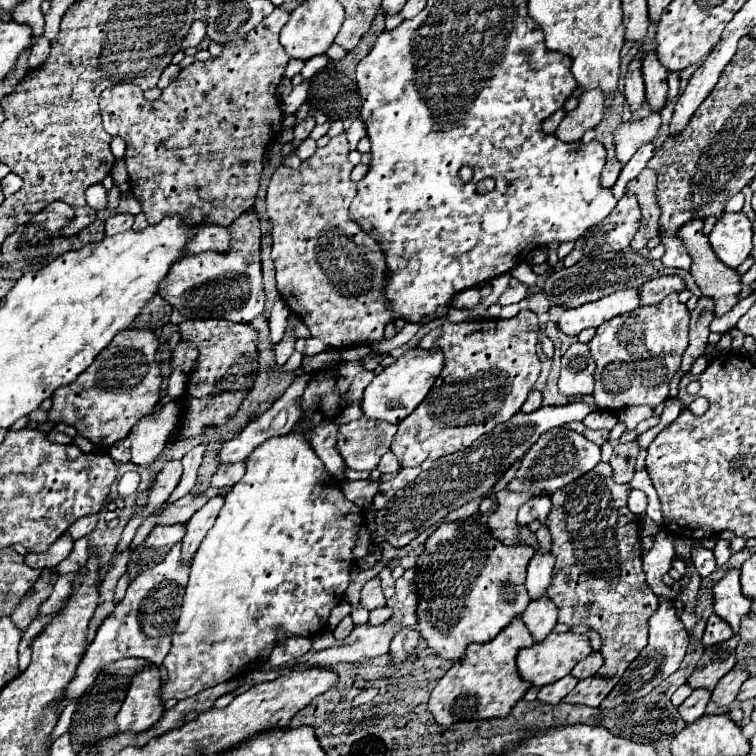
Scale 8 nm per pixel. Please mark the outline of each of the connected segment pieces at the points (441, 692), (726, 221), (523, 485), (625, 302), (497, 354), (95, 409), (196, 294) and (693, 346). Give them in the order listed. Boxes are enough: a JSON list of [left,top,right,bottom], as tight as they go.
[[428,616,534,728],[710,212,752,268],[506,426,600,494],[558,288,640,336],[392,310,540,466],[48,328,160,448],[160,212,264,322],[670,296,714,398]]

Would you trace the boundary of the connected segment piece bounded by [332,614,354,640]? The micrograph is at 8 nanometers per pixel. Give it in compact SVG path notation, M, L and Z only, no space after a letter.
M350 614L346 616L346 618L342 618L342 622L334 628L334 636L340 640L340 638L346 638L350 632L352 632L352 628L354 628L354 622L352 622L352 618L350 618Z

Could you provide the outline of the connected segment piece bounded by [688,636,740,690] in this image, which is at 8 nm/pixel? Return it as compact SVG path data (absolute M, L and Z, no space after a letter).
M732 636L730 640L726 640L722 644L706 648L704 656L700 658L700 664L688 678L688 684L692 688L712 690L716 686L716 682L734 668L734 664L736 664L734 648L738 642L740 642L740 636Z

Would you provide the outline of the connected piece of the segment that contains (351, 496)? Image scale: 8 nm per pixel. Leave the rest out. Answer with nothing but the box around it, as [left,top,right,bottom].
[342,480,380,508]

